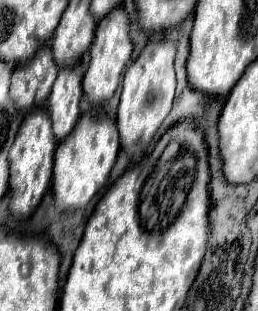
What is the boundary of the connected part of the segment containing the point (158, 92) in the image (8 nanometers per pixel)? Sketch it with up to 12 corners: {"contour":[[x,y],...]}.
{"contour":[[149,42],[127,68],[121,148],[149,146],[175,96],[175,44]]}

